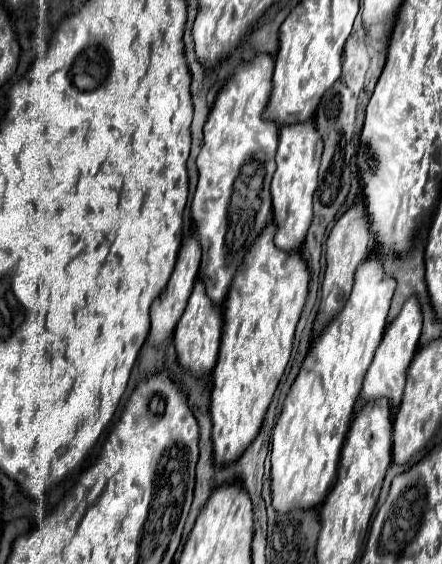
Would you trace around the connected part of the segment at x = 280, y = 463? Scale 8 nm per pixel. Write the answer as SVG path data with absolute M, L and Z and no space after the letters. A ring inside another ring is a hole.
M367 257L355 271L353 291L345 307L313 341L273 427L271 491L277 511L287 513L291 509L315 507L323 503L333 487L341 445L353 417L365 371L381 343L393 291L395 279L383 273L377 257Z

